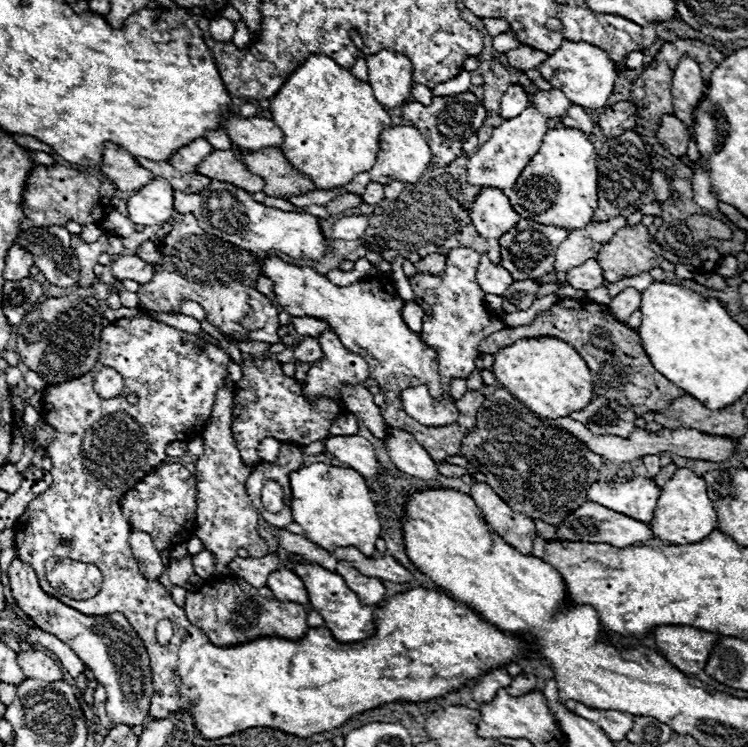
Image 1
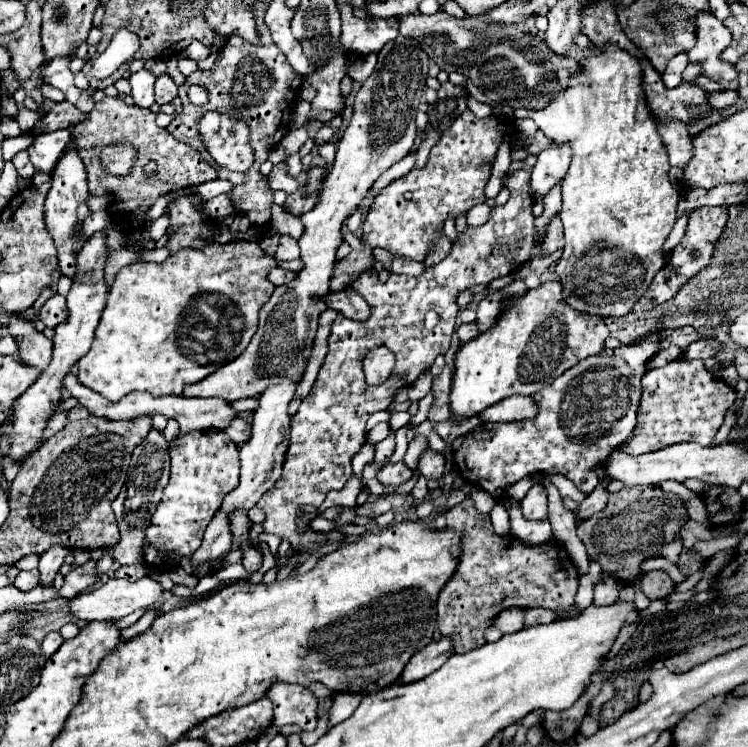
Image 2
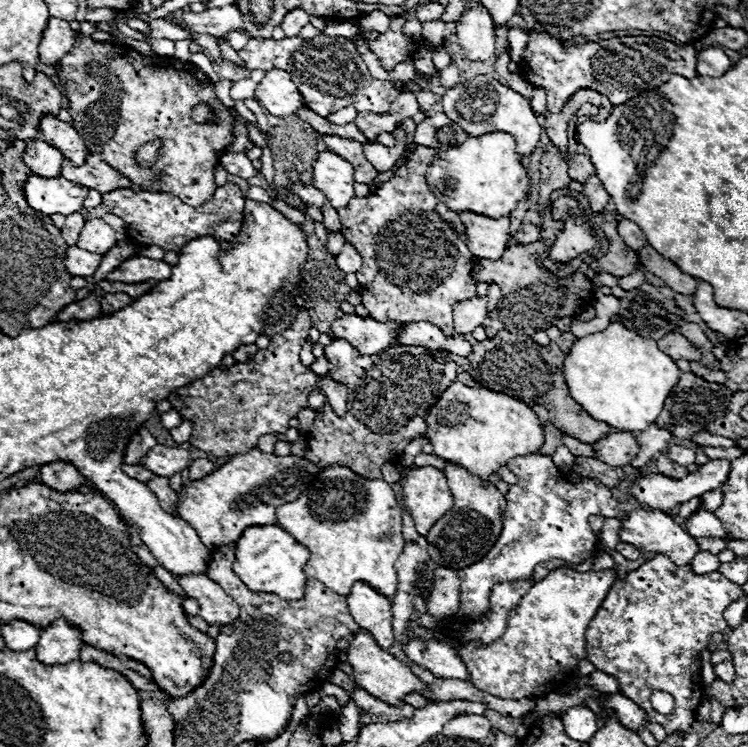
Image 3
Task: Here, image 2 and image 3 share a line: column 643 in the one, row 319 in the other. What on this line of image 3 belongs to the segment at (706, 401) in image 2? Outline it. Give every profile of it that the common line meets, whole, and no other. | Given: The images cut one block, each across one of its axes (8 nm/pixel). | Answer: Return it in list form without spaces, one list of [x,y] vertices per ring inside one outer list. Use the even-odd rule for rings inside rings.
[[[416,146],[414,154],[394,172],[394,178],[390,182],[382,184],[380,188],[376,188],[374,194],[366,198],[352,198],[346,208],[338,210],[338,214],[342,220],[344,238],[350,244],[354,244],[354,248],[362,254],[364,260],[372,258],[374,262],[390,262],[390,264],[378,264],[380,272],[356,272],[358,282],[362,286],[358,288],[358,292],[370,316],[382,322],[384,320],[396,320],[396,322],[406,322],[406,324],[408,322],[432,322],[444,334],[454,334],[454,316],[452,316],[454,304],[466,298],[472,298],[476,294],[476,282],[472,278],[472,268],[476,264],[476,258],[474,254],[468,252],[466,242],[446,232],[450,224],[438,222],[438,214],[434,212],[434,206],[440,200],[430,192],[424,174],[428,166],[432,164],[432,158],[436,156],[438,156],[438,150]]]

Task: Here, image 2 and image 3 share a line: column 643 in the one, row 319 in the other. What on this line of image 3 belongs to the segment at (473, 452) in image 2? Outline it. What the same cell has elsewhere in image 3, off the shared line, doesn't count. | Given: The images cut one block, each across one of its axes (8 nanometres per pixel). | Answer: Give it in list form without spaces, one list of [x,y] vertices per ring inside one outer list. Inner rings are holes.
[[[346,314],[332,324],[332,332],[334,338],[348,340],[360,354],[372,356],[396,346],[398,330],[402,326],[404,324],[398,322],[374,322],[374,318],[370,316],[364,318],[356,314]]]

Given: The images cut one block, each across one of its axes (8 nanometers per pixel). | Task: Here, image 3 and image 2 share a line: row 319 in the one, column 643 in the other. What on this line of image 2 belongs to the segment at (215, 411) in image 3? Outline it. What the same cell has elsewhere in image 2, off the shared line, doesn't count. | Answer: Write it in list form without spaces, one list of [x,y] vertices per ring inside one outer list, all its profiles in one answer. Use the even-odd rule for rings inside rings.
[[[716,206],[716,208],[696,208],[692,214],[690,214],[690,220],[688,220],[688,226],[686,226],[686,234],[684,238],[680,240],[680,244],[672,250],[672,256],[668,260],[668,266],[664,266],[652,280],[652,284],[648,286],[646,294],[634,304],[634,310],[640,312],[640,310],[652,310],[654,306],[674,298],[674,294],[678,292],[678,288],[690,280],[694,274],[698,274],[702,268],[706,268],[712,260],[712,248],[714,248],[714,242],[720,238],[722,234],[722,228],[726,224],[726,218],[728,218],[728,210],[724,206]]]

